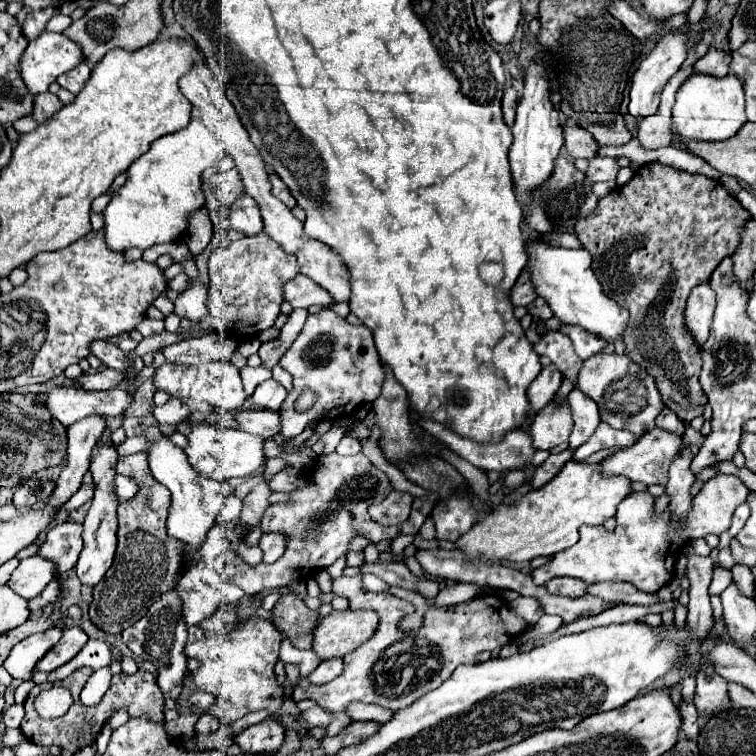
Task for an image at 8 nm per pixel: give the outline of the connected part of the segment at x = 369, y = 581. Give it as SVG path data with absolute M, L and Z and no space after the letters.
M363 574L363 588L375 593L383 593L388 590L389 585L373 574Z

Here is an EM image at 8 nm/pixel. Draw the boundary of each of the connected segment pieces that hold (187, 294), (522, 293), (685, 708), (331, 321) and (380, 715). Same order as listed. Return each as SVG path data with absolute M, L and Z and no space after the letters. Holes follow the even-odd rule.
M184 261L182 265L184 265L184 273L190 275L192 285L190 285L190 289L182 291L178 295L178 299L174 301L174 305L176 305L174 313L178 313L180 317L186 317L190 321L198 321L208 311L208 287L198 279L198 269L196 269L194 261Z
M522 271L514 289L512 289L512 305L530 305L534 299L536 299L536 289L532 285L532 279L530 279L530 271Z
M678 685L672 687L672 699L674 699L674 703L680 705L680 713L682 713L682 735L686 739L696 741L696 737L700 733L700 723L698 723L698 711L696 711L694 703L686 703L682 699Z
M322 309L316 315L308 315L304 329L280 359L280 367L294 377L294 389L288 393L280 409L280 435L284 439L294 439L314 421L352 417L360 407L372 403L380 395L384 383L384 367L380 367L370 329L364 325L350 325L332 309ZM304 387L312 387L318 393L318 401L310 411L296 413L292 405Z
M352 703L348 705L348 717L352 721L376 721L386 723L392 717L392 711L382 709L378 705L364 705L364 703Z

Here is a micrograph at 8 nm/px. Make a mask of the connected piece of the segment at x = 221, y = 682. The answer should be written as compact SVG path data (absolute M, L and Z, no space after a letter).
M250 617L226 635L214 635L186 645L186 655L200 661L200 667L192 673L192 679L198 691L208 691L216 697L210 713L216 715L222 725L230 725L254 711L268 711L270 715L276 715L282 709L284 689L274 671L280 641L282 637L270 621L264 621L262 617Z

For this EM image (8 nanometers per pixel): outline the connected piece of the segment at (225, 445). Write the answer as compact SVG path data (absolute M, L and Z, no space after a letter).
M200 423L200 425L194 425L194 429L186 437L188 437L188 447L184 453L188 455L190 465L200 475L212 477L216 481L228 481L232 477L248 477L250 473L258 471L266 463L264 439L252 433L216 427L210 423Z

